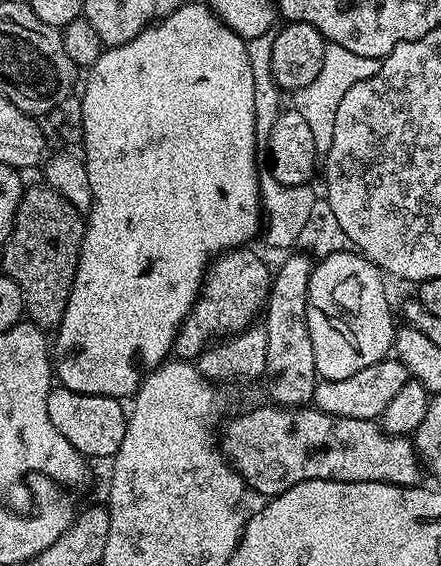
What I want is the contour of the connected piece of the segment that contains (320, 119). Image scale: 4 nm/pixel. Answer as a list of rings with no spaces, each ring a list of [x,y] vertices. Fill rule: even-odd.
[[[328,43],[325,49],[325,61],[317,73],[314,81],[302,87],[300,91],[294,92],[293,109],[301,113],[301,118],[309,125],[313,132],[313,145],[315,154],[325,157],[329,153],[329,145],[333,145],[333,117],[337,117],[337,105],[341,105],[341,97],[357,85],[357,81],[365,81],[365,77],[373,77],[377,73],[380,60],[373,57],[357,57],[357,53],[349,53],[349,49],[341,49],[341,45]]]

